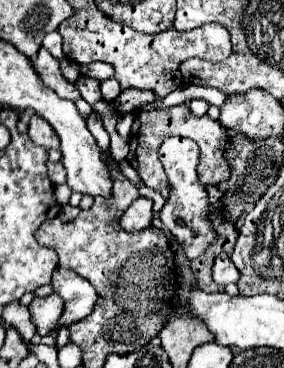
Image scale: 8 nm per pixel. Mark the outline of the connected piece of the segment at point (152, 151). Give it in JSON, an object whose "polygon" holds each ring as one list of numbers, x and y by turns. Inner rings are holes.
{"polygon":[[174,105,174,107,168,107,168,109,154,109,154,113,142,109,134,115,132,135,130,135,130,153,128,153,126,161,138,171,138,175,142,177,146,187,150,187,150,189,162,193,164,197,168,197,168,179,166,179,164,167,158,159,158,149,160,149,162,141,166,137,172,137,172,135,188,137,188,139,198,143,198,147,200,147,198,177,200,177,202,185,218,185,218,183,222,183,230,177,230,167,224,159,224,149,228,145,230,135,224,131,224,127,218,121,212,121,208,115,202,115,202,117,192,115,188,105]]}

